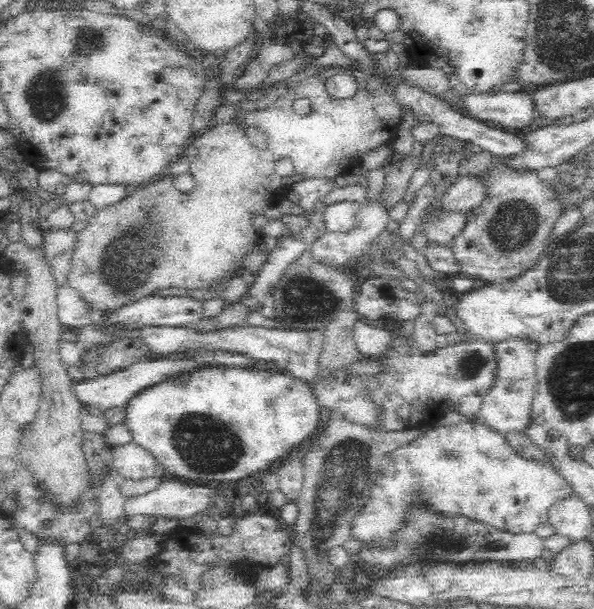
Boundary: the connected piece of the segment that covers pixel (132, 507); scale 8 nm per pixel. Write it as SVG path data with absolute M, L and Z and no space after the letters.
M162 480L152 492L141 494L140 496L125 497L124 516L134 516L134 514L152 514L162 519L186 519L200 516L200 512L208 508L218 508L224 510L227 507L227 497L220 495L220 491L202 485L190 485L184 480Z

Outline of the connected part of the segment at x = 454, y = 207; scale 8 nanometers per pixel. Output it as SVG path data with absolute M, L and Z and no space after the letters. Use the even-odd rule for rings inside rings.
M460 176L449 185L441 197L440 206L446 211L470 211L488 198L488 187L480 176Z

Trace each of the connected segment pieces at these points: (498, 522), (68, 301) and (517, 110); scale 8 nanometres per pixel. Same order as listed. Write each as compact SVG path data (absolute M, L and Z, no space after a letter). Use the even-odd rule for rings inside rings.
M463 418L460 424L454 426L433 426L407 445L385 454L377 471L368 502L352 520L352 539L361 544L389 540L391 532L401 523L402 510L407 509L407 500L414 491L420 491L420 495L428 499L428 504L434 504L436 510L446 514L462 512L468 518L488 523L510 534L534 532L536 526L547 521L548 507L554 501L572 494L571 486L556 470L514 454L505 435L490 429L478 419Z
M66 284L57 287L57 317L65 330L77 331L80 327L99 321L103 316L109 316L110 313L104 312L95 318L71 288L68 288Z
M498 92L498 94L470 94L455 97L459 102L456 110L476 121L486 122L486 124L502 124L502 126L512 126L512 128L528 127L530 122L538 120L536 111L532 107L532 101L528 94L514 94L514 92Z

